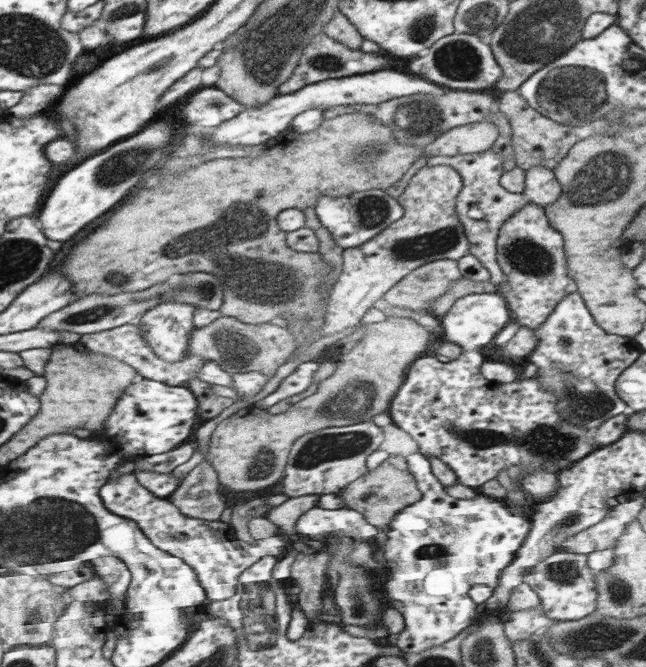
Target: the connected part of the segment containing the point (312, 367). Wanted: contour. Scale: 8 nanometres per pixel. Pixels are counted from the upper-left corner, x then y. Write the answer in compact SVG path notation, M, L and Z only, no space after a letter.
M303 362L299 364L287 378L281 380L279 388L273 390L271 394L265 396L265 400L259 400L257 404L253 404L255 408L261 408L261 410L267 410L271 408L273 404L277 402L283 402L287 400L289 396L295 396L295 394L301 394L303 390L307 390L307 386L313 382L315 378L315 372L319 370L319 362Z

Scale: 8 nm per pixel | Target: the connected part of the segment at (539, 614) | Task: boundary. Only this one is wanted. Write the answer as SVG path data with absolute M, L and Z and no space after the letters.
M539 604L535 608L513 612L509 622L503 624L503 632L509 636L509 642L517 642L517 640L529 638L537 630L547 628L549 624L553 624L553 622L551 622L551 618L547 618L545 610Z

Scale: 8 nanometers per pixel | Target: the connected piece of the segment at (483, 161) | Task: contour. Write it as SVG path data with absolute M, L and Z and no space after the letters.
M495 146L485 150L485 152L477 152L477 154L457 154L457 156L433 156L427 158L425 166L447 166L453 172L457 172L457 176L461 176L463 186L461 186L461 194L457 196L457 218L461 222L461 228L465 230L465 236L469 240L469 254L475 256L487 270L491 276L491 284L495 284L497 288L507 286L507 278L501 272L499 264L497 264L497 236L501 226L519 210L525 210L525 206L529 204L521 194L513 194L513 192L505 192L505 188L501 188L501 178L505 176L505 156L501 156Z

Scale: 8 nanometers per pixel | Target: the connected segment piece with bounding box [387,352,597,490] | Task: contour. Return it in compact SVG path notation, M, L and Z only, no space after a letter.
M463 352L457 360L451 360L451 362L445 362L445 364L441 364L441 362L437 362L433 356L423 356L423 358L417 358L411 366L409 366L409 372L407 372L407 378L405 378L405 382L403 382L403 386L399 388L399 392L397 392L397 396L391 400L391 406L389 406L389 410L387 410L387 414L389 414L389 418L393 420L393 424L395 426L399 426L403 432L407 432L409 434L409 438L417 444L417 454L423 454L425 458L437 458L437 460L441 460L453 474L455 474L455 478L457 478L457 484L463 484L463 486L467 486L467 488L481 488L481 486L485 486L487 482L493 482L501 472L507 472L511 466L515 466L515 468L519 468L519 482L529 474L531 476L531 472L533 470L545 470L545 472L549 472L549 474L559 474L561 470L567 470L569 466L573 466L573 464L577 464L579 460L583 460L583 458L587 458L589 454L593 454L595 450L597 450L597 440L595 440L595 434L593 434L593 430L585 430L585 428L579 428L579 426L575 426L575 424L569 424L567 420L563 420L561 416L559 416L559 412L557 412L557 398L553 396L553 394L549 394L547 390L543 390L541 388L541 374L539 374L539 378L525 378L525 380L521 380L521 382L509 382L509 384L489 384L489 382L485 382L485 378L479 374L479 364L483 364L483 358L481 358L481 354L469 354L469 352Z

